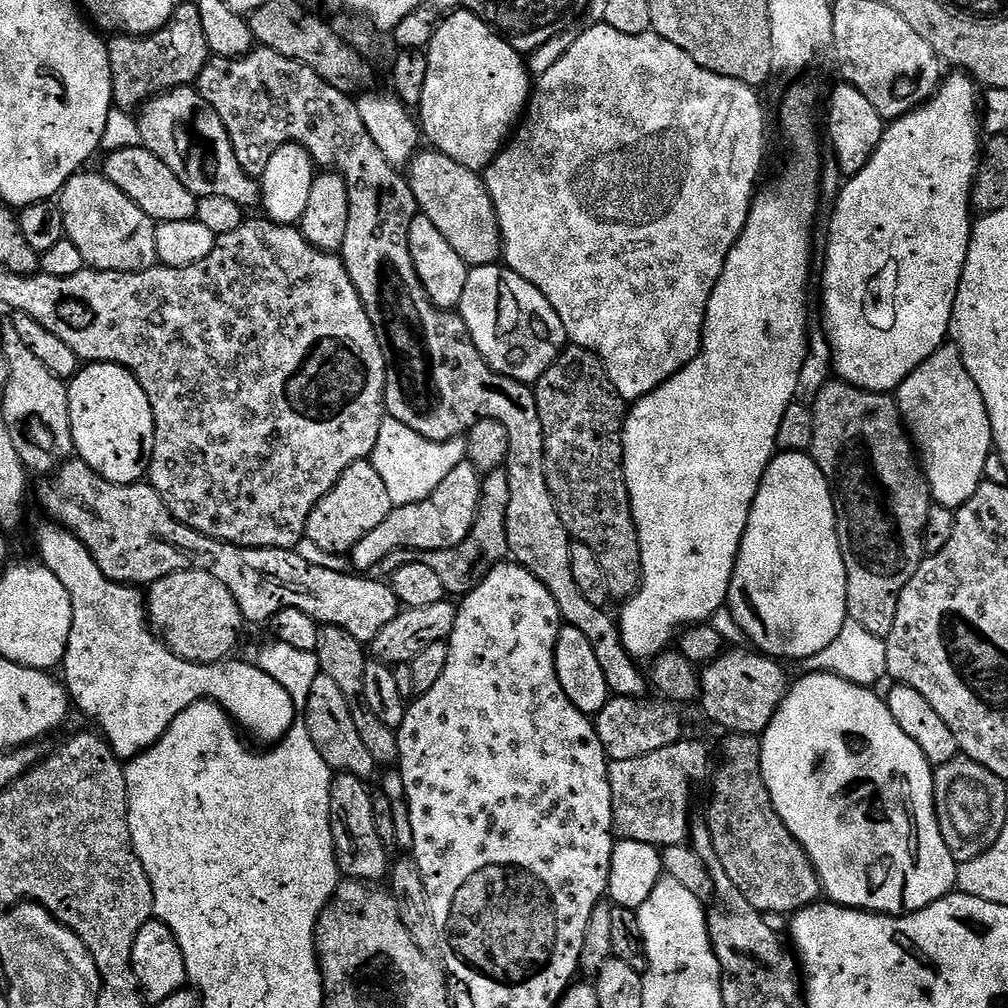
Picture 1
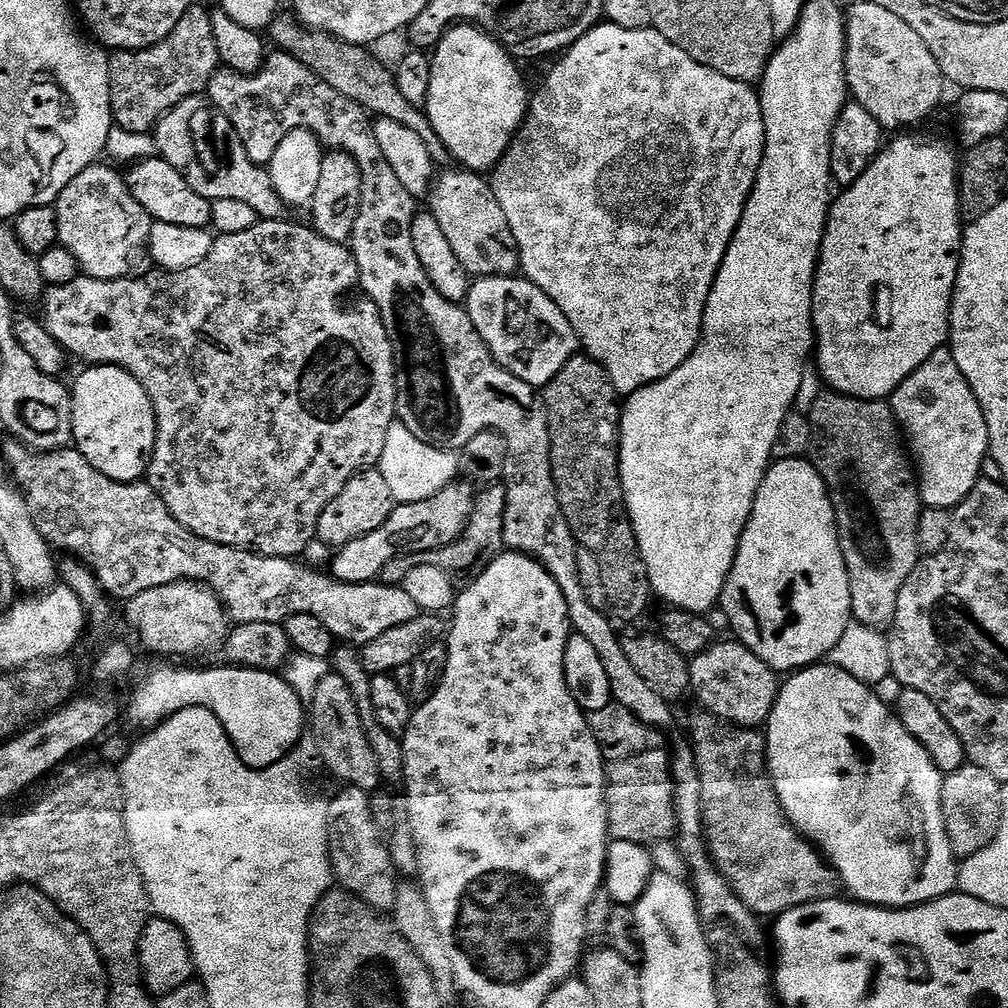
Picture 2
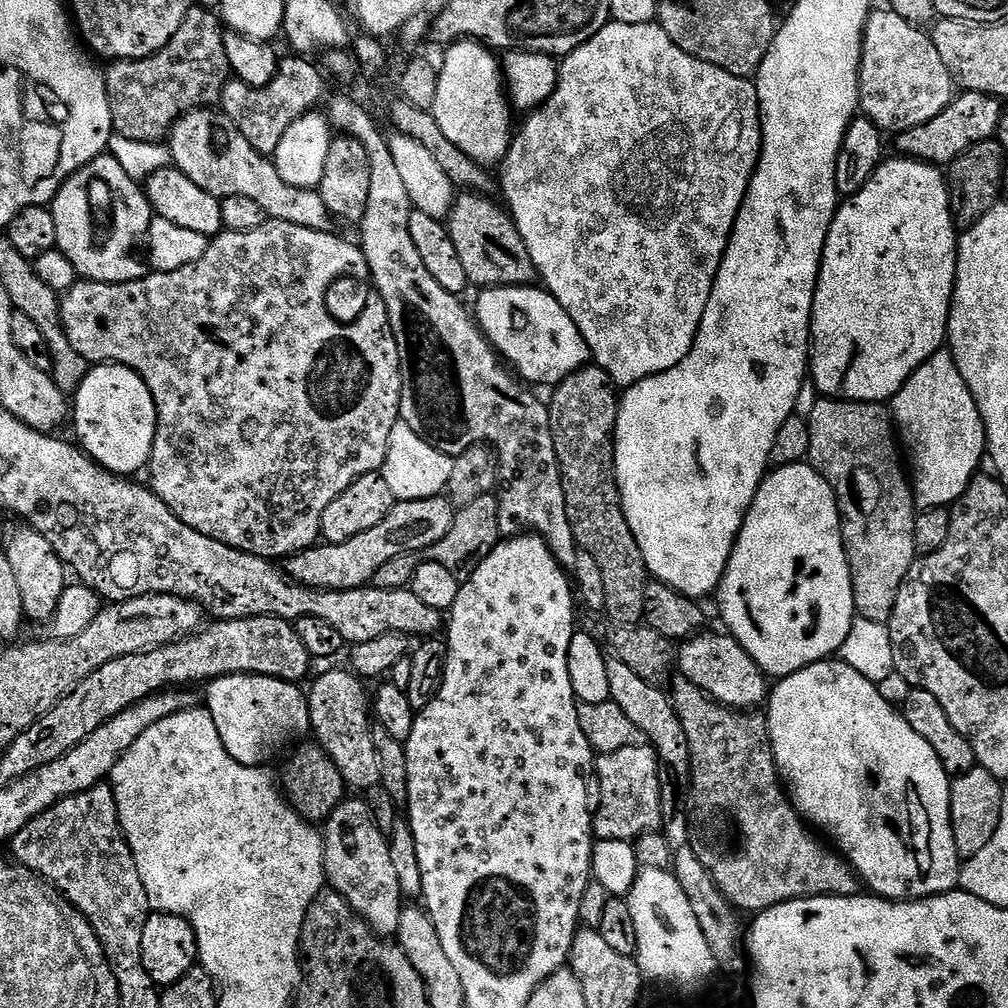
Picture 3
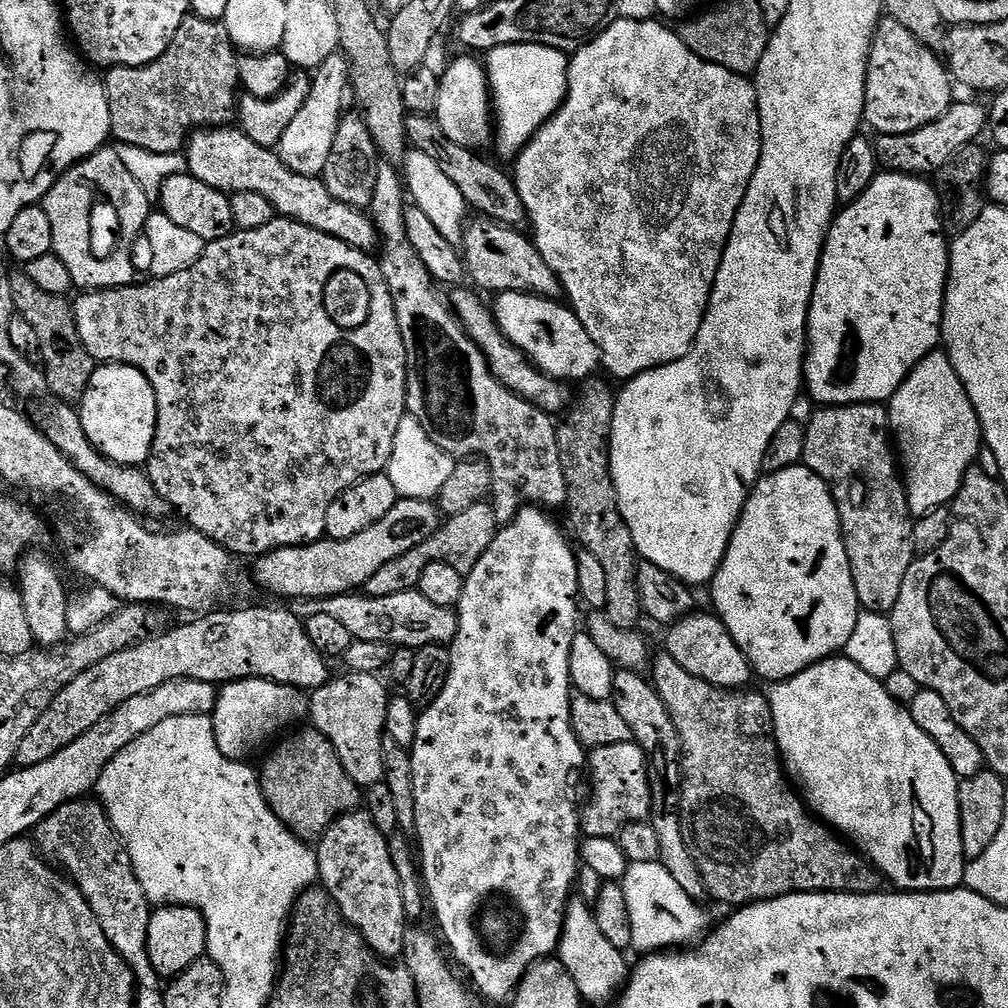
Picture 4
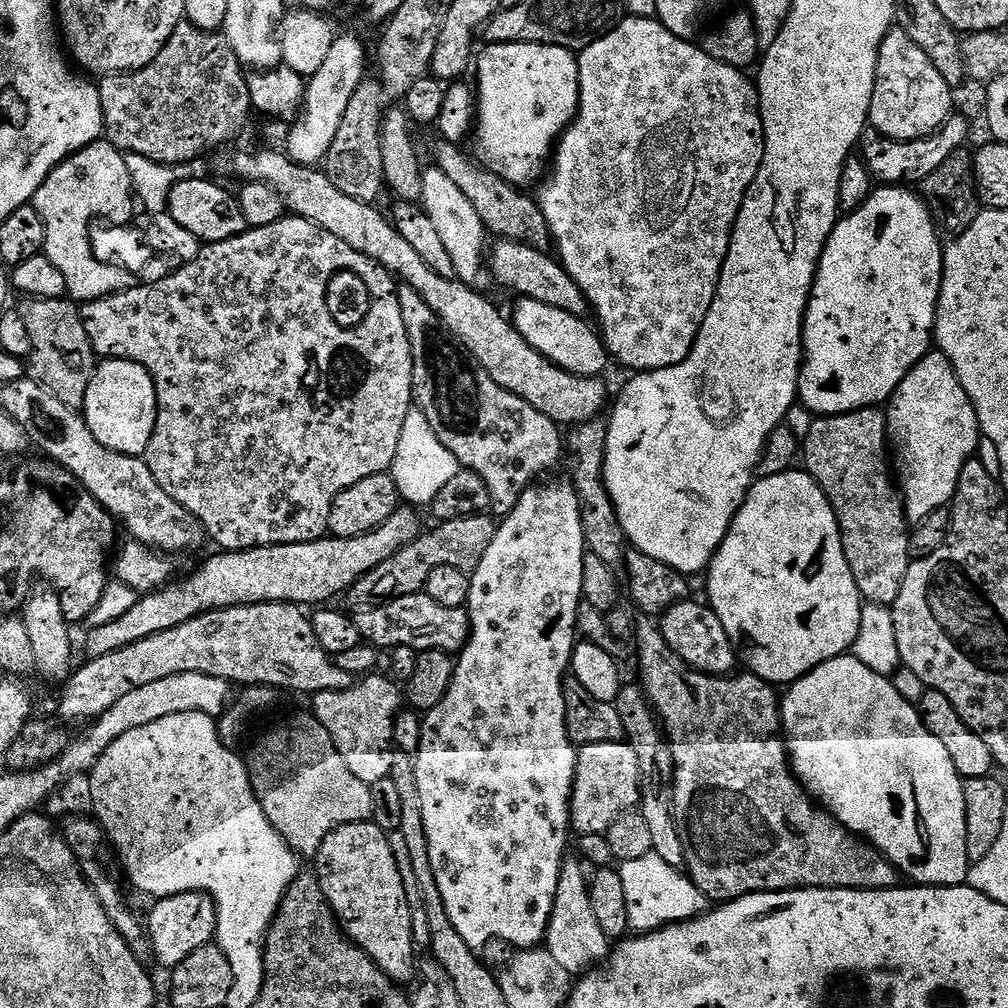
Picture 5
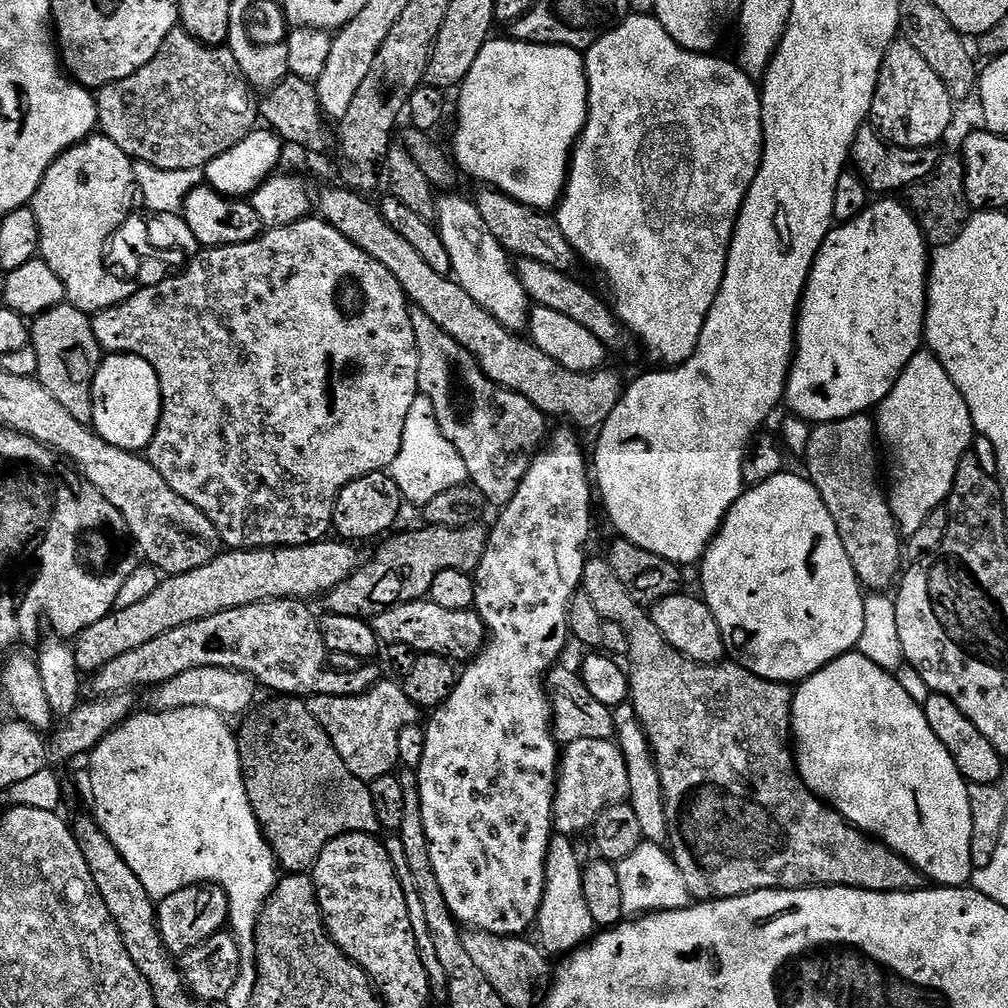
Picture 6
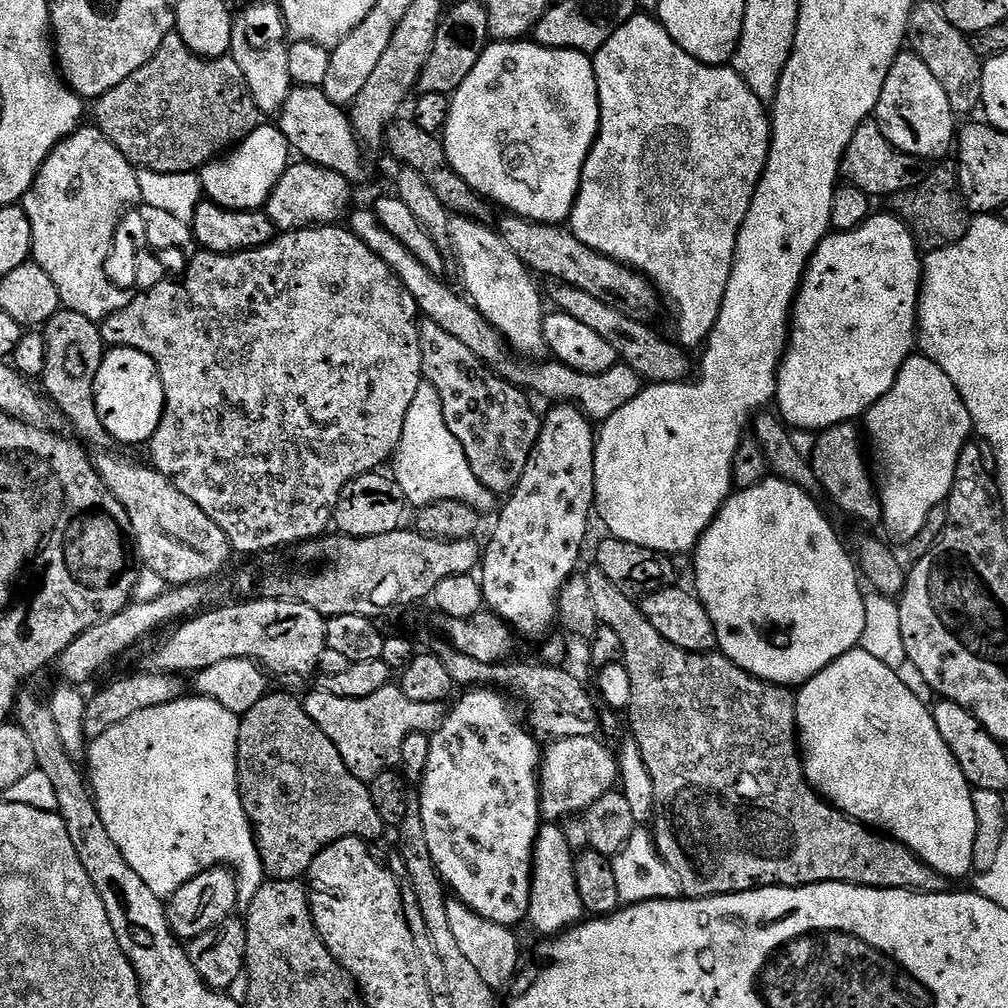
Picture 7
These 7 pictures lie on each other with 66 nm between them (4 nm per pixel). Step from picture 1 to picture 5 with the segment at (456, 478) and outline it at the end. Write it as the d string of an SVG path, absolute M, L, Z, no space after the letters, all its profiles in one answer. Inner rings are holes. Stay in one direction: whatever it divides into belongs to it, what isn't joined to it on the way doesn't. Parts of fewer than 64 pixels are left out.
M401 506L382 526L358 538L332 536L301 544L275 544L265 548L247 548L244 552L221 551L204 564L204 569L189 584L177 588L165 586L141 595L122 618L91 629L88 636L89 657L114 654L134 642L142 642L154 634L174 630L195 616L214 612L217 608L237 608L239 604L299 604L324 606L335 596L343 597L374 566L382 566L386 558L394 558L398 550L410 546L422 531L415 507Z

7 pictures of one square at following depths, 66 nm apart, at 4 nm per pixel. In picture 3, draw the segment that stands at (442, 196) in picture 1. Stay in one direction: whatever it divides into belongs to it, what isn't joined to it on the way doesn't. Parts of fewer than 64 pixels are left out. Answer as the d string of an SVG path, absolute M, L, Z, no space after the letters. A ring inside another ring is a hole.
M461 191L453 199L452 211L446 217L446 227L466 269L468 283L475 287L477 284L480 290L531 285L537 275L526 242L522 242L522 234L518 234L511 215L499 203L488 199L492 198L479 192Z

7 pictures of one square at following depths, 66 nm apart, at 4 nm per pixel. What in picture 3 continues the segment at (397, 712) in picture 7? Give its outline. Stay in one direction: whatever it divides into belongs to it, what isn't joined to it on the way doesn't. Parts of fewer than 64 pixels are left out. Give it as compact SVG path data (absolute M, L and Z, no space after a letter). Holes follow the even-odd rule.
M351 670L321 672L315 679L312 689L309 687L306 692L315 743L321 746L327 752L329 759L336 764L349 789L361 788L361 790L367 790L377 787L380 784L380 767L378 766L378 754L372 737L374 720L370 715L370 692L364 689L366 687L365 681Z

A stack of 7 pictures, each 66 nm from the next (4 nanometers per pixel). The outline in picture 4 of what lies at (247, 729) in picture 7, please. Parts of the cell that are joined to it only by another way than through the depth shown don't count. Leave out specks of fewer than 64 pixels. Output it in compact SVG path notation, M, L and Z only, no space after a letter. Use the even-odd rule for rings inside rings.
M313 728L284 741L261 766L260 777L272 812L303 840L319 839L337 817L362 804L360 786L346 774L330 740Z

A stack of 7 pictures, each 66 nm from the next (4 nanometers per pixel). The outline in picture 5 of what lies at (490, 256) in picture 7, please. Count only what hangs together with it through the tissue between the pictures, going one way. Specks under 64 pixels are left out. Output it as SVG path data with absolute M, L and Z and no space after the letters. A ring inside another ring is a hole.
M428 166L424 169L419 203L426 210L430 222L434 222L438 235L442 237L450 259L454 262L456 279L462 281L463 284L472 285L477 290L487 289L487 284L490 284L490 273L486 267L486 244L484 248L486 233L482 218L478 218L478 210L474 210L474 206L470 206L470 201L462 195L462 190L458 190L458 186L454 186L454 182L450 182L450 178L446 178L446 174L442 174L442 170L435 166Z

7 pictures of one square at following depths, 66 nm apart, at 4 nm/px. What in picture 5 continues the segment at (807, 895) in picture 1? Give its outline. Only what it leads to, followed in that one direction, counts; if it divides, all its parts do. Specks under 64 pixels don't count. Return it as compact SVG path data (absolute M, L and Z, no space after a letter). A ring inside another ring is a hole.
M640 618L636 622L636 656L640 659L639 683L648 695L648 703L652 711L656 713L656 719L660 721L661 728L668 738L668 745L672 751L674 770L672 771L672 809L678 826L678 834L682 838L682 850L684 851L684 868L686 874L702 890L702 894L712 902L727 902L748 896L751 892L790 892L793 888L862 888L865 892L881 892L884 888L895 888L901 883L902 877L896 868L873 844L848 831L825 812L811 796L805 792L788 759L786 741L782 735L782 721L780 718L781 697L777 689L768 681L743 674L729 674L727 676L707 676L704 672L694 670L682 658L676 656L676 651L666 642L664 635L660 633L657 621L652 618Z

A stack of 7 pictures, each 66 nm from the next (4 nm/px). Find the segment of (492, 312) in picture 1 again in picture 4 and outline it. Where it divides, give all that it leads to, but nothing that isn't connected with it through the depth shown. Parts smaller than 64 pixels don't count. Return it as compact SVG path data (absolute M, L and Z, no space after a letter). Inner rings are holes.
M501 292L495 300L496 321L506 338L528 355L541 372L565 382L583 382L597 375L601 367L598 346L594 346L594 338L586 334L586 326L578 322L576 313L567 303L521 292Z

